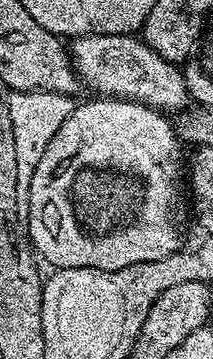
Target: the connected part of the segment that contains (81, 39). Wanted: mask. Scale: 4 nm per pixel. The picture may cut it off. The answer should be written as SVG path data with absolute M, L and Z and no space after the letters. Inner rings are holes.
M81 35L73 38L70 43L72 65L77 76L88 87L93 87L93 92L104 97L130 99L133 103L144 103L147 107L155 107L161 113L179 113L189 106L190 98L187 91L184 72L177 64L166 61L150 49L150 45L143 38L131 35Z

